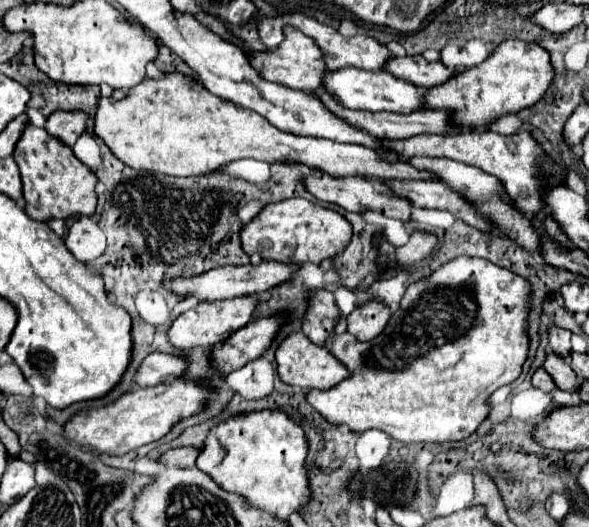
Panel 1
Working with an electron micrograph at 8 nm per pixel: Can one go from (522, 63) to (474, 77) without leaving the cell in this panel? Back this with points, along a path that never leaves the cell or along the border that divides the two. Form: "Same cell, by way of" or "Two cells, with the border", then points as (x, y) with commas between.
Same cell, by way of (499, 58), (473, 76)

